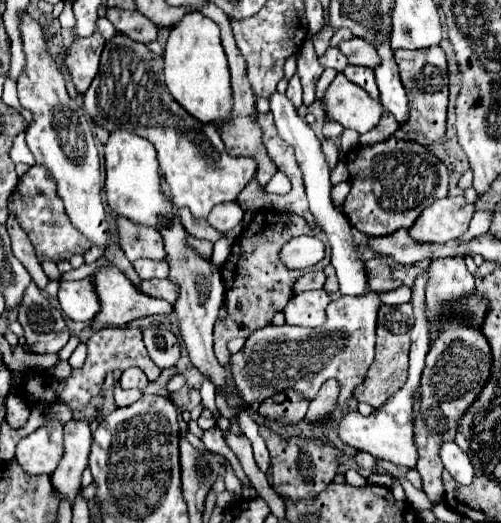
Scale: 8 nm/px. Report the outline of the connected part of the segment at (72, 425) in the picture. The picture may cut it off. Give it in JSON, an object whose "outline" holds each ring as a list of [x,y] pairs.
{"outline":[[[70,420],[64,424],[64,456],[52,474],[52,484],[56,490],[74,500],[84,468],[88,466],[92,444],[92,430],[86,420]]]}

